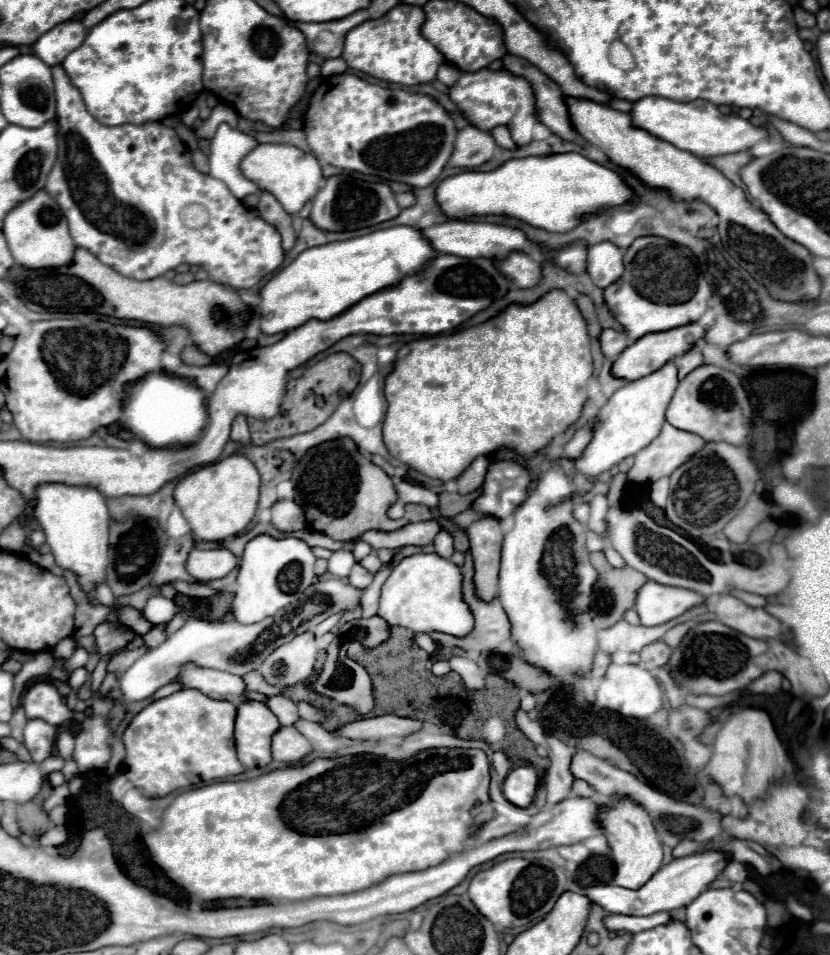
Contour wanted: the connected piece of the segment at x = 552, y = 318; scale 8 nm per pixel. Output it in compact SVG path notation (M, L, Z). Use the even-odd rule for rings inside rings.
M549 290L545 296L541 296L533 304L509 304L505 310L501 310L495 318L489 318L487 322L479 326L469 326L453 334L441 334L431 338L419 338L411 340L399 346L397 360L393 364L393 370L385 378L385 398L387 398L387 414L383 422L383 442L389 450L389 454L411 468L419 470L421 474L429 478L437 478L441 482L457 478L477 456L487 456L501 448L513 448L521 456L531 456L539 452L549 440L553 440L557 434L565 432L567 426L571 426L587 400L587 380L593 374L593 360L591 360L591 348L589 348L589 334L585 320L577 308L577 304L565 294L565 290Z

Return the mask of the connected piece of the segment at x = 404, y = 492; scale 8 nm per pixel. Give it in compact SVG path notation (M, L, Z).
M399 482L395 484L397 492L399 492L399 500L403 504L407 502L415 502L415 504L425 504L425 506L437 506L437 494L431 492L429 488L423 488L419 484L411 484L411 482Z

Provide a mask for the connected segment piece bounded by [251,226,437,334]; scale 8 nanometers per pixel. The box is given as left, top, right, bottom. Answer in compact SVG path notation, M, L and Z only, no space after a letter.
M395 226L395 228L375 230L375 232L359 236L359 238L309 248L309 250L301 252L289 266L277 270L271 276L271 280L267 280L267 284L259 290L261 304L251 308L251 322L259 324L263 334L279 334L279 332L299 328L311 318L329 320L329 318L341 314L343 310L347 310L349 306L353 306L355 302L359 302L361 298L377 292L377 290L383 290L387 286L397 284L403 276L415 274L435 254L437 252L433 252L431 244L427 244L427 240L423 240L421 230L413 228L413 226Z

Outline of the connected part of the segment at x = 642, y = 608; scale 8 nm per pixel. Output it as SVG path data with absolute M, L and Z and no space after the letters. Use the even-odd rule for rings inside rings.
M647 580L635 596L635 610L643 626L665 624L681 616L685 610L707 602L707 598L685 588L671 588Z

